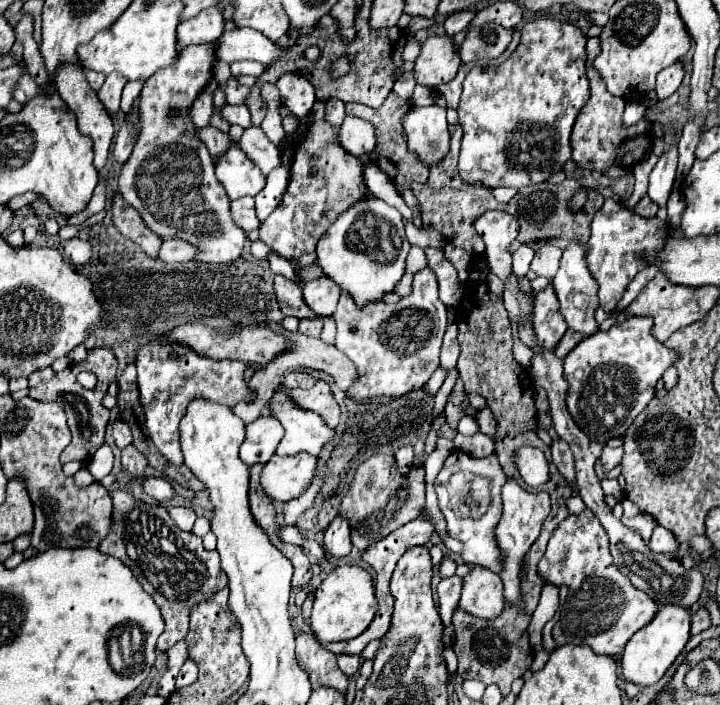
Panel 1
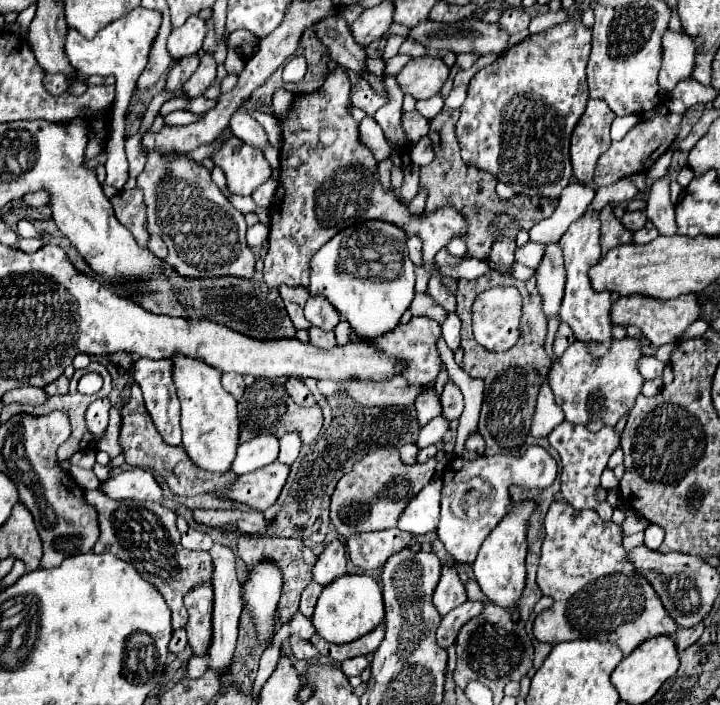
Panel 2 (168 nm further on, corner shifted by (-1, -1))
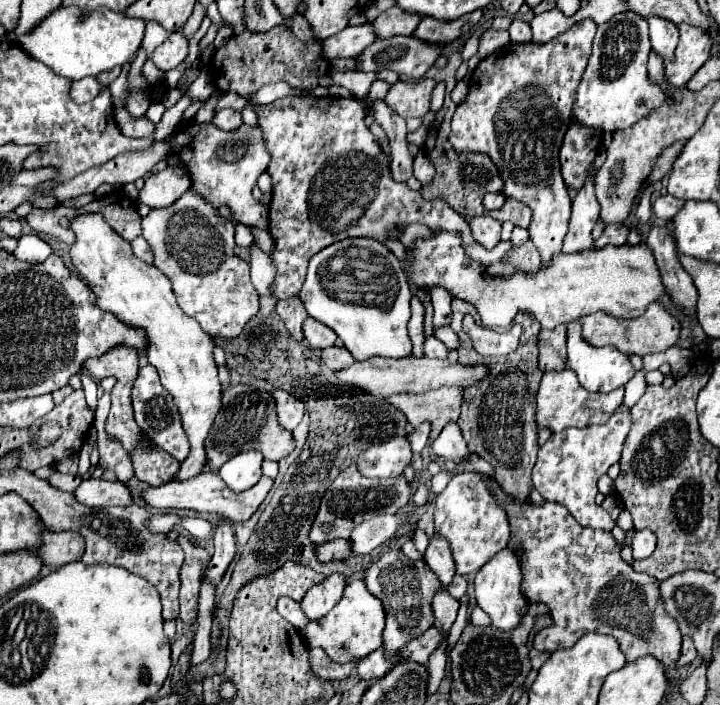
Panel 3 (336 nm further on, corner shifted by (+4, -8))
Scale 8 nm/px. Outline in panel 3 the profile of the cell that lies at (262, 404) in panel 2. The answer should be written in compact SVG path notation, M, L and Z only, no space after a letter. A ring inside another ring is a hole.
M242 383L224 389L222 409L216 417L212 433L208 435L208 467L212 471L218 471L230 457L248 449L262 451L266 459L280 461L282 457L294 451L294 445L296 445L294 435L278 423L276 401L270 393L264 393L254 385L242 385Z

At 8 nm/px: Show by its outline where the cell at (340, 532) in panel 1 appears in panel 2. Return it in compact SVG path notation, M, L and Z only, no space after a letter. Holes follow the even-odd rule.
M333 540L331 544L327 544L325 552L319 554L319 560L313 568L313 580L319 586L329 586L329 582L347 574L345 564L347 564L345 546L339 540Z

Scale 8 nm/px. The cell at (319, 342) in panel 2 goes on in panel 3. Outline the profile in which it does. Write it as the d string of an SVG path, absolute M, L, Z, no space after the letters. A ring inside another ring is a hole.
M332 345L332 347L326 347L326 349L320 351L320 361L322 361L328 369L336 371L336 369L340 369L340 367L352 365L352 363L354 363L354 357L352 357L344 347Z

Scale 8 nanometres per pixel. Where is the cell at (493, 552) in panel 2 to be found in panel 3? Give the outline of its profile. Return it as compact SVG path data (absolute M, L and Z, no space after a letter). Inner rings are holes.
M506 547L498 551L478 573L474 579L474 589L476 589L476 601L478 605L488 613L492 619L492 625L498 629L514 629L520 623L520 617L526 609L526 599L520 591L522 585L522 571L520 571L520 561L518 555Z

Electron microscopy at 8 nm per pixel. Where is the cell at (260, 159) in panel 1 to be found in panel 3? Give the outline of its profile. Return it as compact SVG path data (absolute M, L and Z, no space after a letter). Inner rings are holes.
M222 109L214 115L212 123L218 125L218 129L222 131L230 131L230 129L238 129L242 125L242 115L234 109Z

